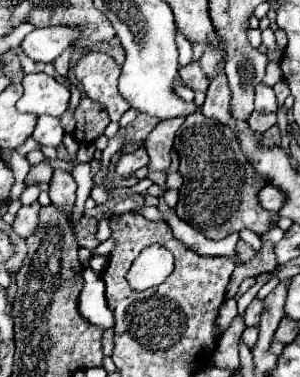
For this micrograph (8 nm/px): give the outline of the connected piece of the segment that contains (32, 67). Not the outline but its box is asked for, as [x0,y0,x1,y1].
[16,47,56,77]

